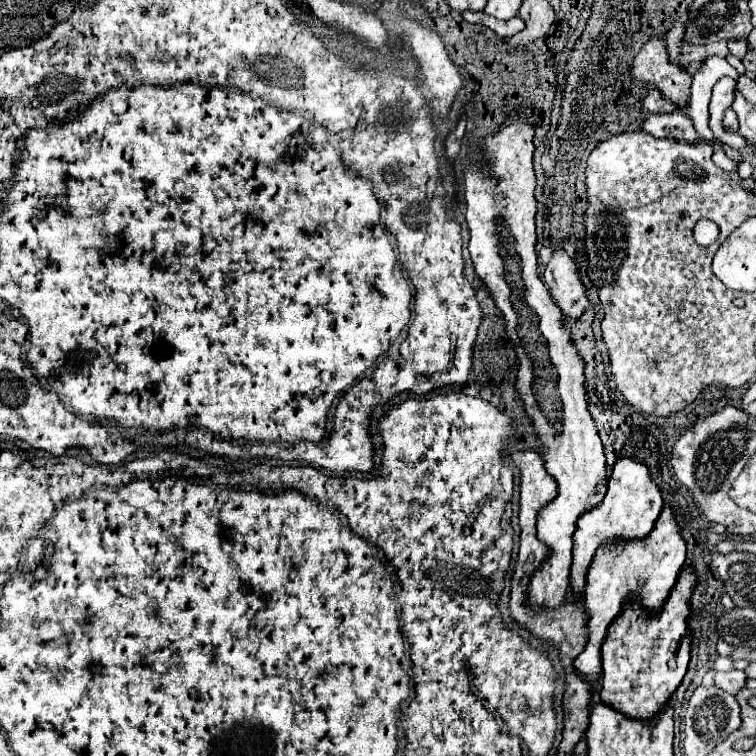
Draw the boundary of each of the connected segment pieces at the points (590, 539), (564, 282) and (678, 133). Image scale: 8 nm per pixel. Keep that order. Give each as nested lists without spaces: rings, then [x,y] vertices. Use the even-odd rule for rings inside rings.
[[[621,456],[611,470],[611,476],[607,480],[607,492],[603,500],[589,508],[579,520],[577,520],[577,532],[575,532],[575,546],[573,546],[573,568],[571,568],[571,590],[575,596],[579,596],[585,588],[585,576],[591,566],[591,560],[595,556],[595,550],[613,538],[643,538],[647,536],[655,520],[659,518],[663,510],[663,498],[659,486],[651,480],[649,468],[639,458]]]
[[[557,248],[553,252],[543,278],[567,320],[579,318],[589,306],[587,288],[579,278],[575,256],[569,254],[565,248]]]
[[[683,112],[673,114],[647,114],[643,122],[643,130],[653,134],[655,138],[675,138],[694,143],[699,140],[692,120]]]

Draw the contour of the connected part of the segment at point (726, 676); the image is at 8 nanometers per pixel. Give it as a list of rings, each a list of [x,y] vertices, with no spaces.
[[[729,670],[729,672],[715,672],[715,686],[723,688],[729,694],[737,694],[741,688],[745,688],[747,676],[741,670]]]

